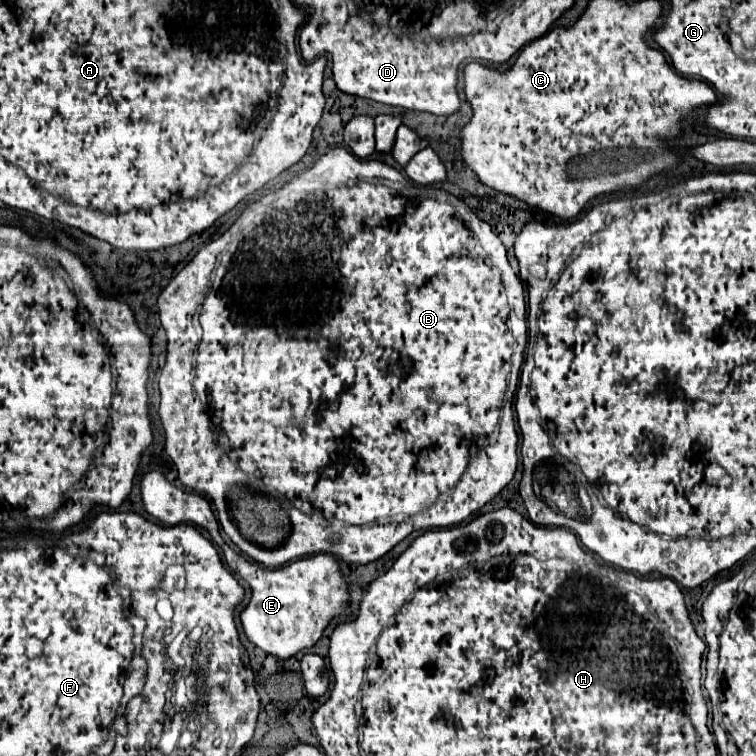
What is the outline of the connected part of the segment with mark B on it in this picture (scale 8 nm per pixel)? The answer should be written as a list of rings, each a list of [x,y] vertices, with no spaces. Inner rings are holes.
[[[344,147],[330,149],[326,155],[322,155],[316,161],[316,165],[310,171],[304,171],[304,175],[300,175],[294,181],[286,183],[276,193],[266,195],[264,199],[248,205],[244,215],[222,237],[218,237],[216,241],[210,241],[208,245],[204,245],[192,257],[192,261],[164,287],[164,291],[158,297],[158,313],[160,313],[162,327],[166,329],[168,340],[166,363],[162,368],[162,373],[160,373],[160,395],[162,395],[162,399],[160,399],[160,409],[158,409],[162,425],[164,425],[164,433],[166,433],[166,453],[172,457],[172,461],[178,467],[178,479],[186,487],[190,487],[192,491],[196,491],[200,495],[206,495],[214,503],[214,507],[218,511],[218,521],[220,521],[224,533],[234,541],[234,545],[244,555],[248,555],[250,559],[254,559],[256,563],[262,563],[266,567],[280,567],[284,563],[288,563],[288,561],[300,559],[302,555],[306,557],[306,555],[314,555],[314,553],[336,555],[338,559],[342,559],[348,565],[372,563],[372,561],[380,559],[382,555],[386,555],[394,545],[398,545],[412,531],[460,525],[474,511],[478,511],[492,497],[496,497],[514,477],[514,471],[516,471],[516,465],[518,465],[518,433],[514,429],[513,403],[519,374],[524,363],[524,351],[528,335],[524,285],[518,275],[512,271],[512,267],[510,267],[510,263],[506,259],[506,249],[504,249],[502,241],[498,239],[498,235],[492,231],[492,227],[488,223],[480,220],[477,214],[463,201],[454,197],[454,195],[450,195],[450,193],[446,193],[446,191],[442,191],[442,189],[420,189],[420,197],[418,197],[418,187],[416,185],[412,185],[412,183],[404,183],[404,187],[396,185],[396,183],[402,183],[402,181],[404,181],[404,177],[394,167],[390,167],[390,165],[386,165],[382,161],[376,161],[376,159],[362,161],[360,157],[354,157]],[[210,273],[214,273],[214,279],[210,283],[210,293],[206,293],[208,281],[210,281]]]

